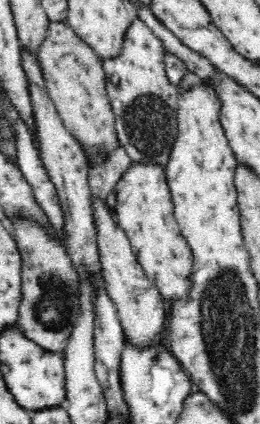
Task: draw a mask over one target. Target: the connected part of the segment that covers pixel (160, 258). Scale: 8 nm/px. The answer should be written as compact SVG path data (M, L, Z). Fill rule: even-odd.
M132 162L113 190L116 193L117 224L126 232L133 254L149 281L165 300L187 298L192 286L193 253L174 217L165 166Z

